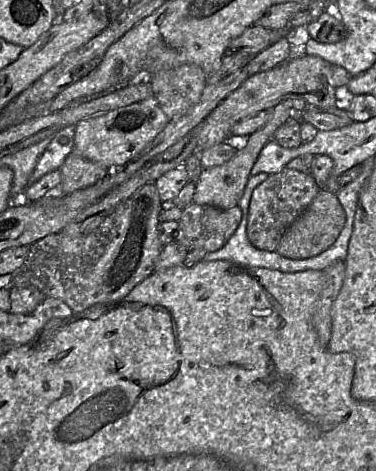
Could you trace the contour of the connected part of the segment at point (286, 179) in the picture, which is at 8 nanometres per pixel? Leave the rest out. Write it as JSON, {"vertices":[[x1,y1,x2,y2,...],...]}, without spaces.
{"vertices":[[283,168,270,174,251,195,247,215,247,237,260,249,275,251,285,230,301,215,318,194,320,188,310,173]]}

